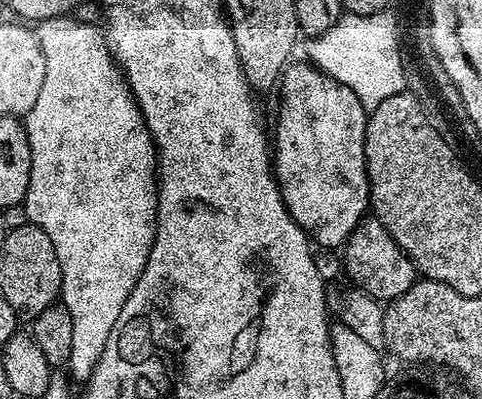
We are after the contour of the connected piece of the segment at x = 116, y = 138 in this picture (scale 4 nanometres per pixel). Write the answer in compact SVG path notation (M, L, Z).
M73 16L53 17L47 21L39 21L36 32L40 39L40 47L44 51L44 84L40 86L40 95L36 98L36 107L25 114L24 124L28 135L28 147L32 155L32 171L28 179L28 191L26 192L26 213L30 217L31 225L39 225L52 239L52 247L56 247L56 259L60 259L60 271L62 272L61 304L68 307L68 315L72 315L72 355L66 364L67 372L73 380L85 382L89 380L104 347L108 343L108 335L116 327L116 319L120 319L120 311L124 311L124 303L128 303L128 295L136 287L140 275L146 266L148 255L154 246L154 236L158 230L158 155L154 147L154 141L146 126L142 113L138 110L136 99L130 90L130 84L118 67L117 61L110 53L110 47L106 43L105 32L86 21L73 21Z

